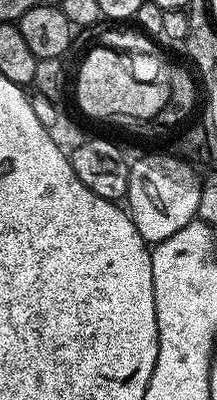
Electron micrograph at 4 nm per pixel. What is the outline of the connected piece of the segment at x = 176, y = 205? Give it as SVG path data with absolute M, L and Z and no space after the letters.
M145 153L136 165L129 168L129 187L126 210L132 216L138 233L149 245L161 243L166 237L178 233L197 218L200 200L201 176L191 171L189 164L175 154L152 155Z

